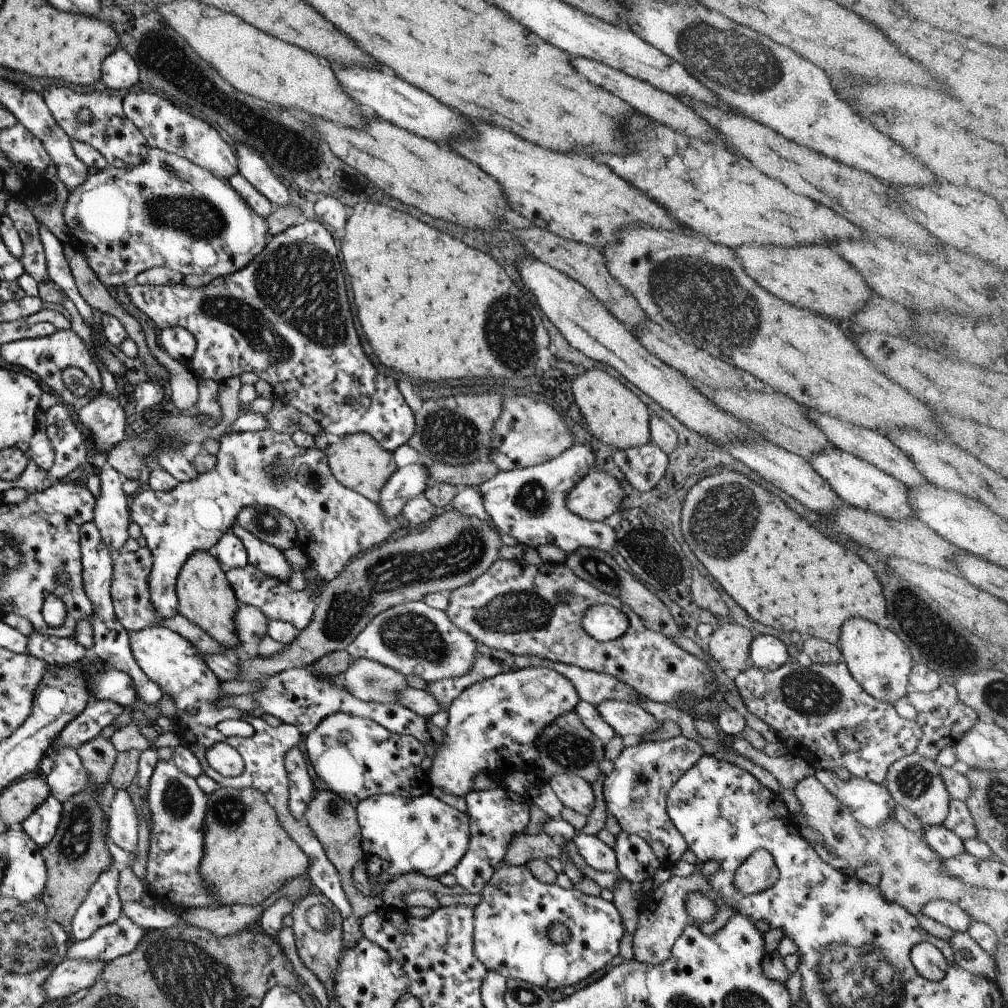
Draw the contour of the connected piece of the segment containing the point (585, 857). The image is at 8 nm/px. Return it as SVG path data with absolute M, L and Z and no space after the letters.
M581 831L572 839L573 846L582 861L595 871L616 873L616 857L611 848L608 848L595 836L587 836Z

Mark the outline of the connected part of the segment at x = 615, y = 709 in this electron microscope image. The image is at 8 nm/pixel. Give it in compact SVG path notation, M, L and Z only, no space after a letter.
M603 700L595 706L595 710L617 737L641 737L660 728L660 723L638 705Z

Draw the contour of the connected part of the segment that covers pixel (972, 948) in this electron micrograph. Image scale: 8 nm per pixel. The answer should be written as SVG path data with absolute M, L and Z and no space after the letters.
M957 932L948 941L953 963L962 970L994 981L996 967L992 956L986 954L965 932Z

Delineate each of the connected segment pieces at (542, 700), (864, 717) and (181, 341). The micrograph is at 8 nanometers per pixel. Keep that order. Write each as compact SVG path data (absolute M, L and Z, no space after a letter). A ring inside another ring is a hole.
M527 666L519 670L509 670L467 686L447 708L447 726L442 729L445 740L441 742L439 748L435 749L431 768L426 774L429 783L439 788L445 795L463 797L473 789L473 778L479 772L494 776L500 784L507 775L513 772L536 773L535 738L537 734L541 734L541 730L557 716L572 712L577 702L580 702L580 699L571 682L549 666Z
M842 660L832 664L811 664L807 668L796 662L787 662L773 671L750 666L737 674L733 683L747 711L771 727L783 746L793 746L796 751L811 753L812 756L806 759L806 762L815 770L831 771L843 767L850 776L882 785L889 766L914 753L922 736L921 728L914 720L898 717L893 704L876 700L862 691L861 686L849 675ZM844 729L851 733L863 732L868 739L867 746L859 748L857 752L846 752L839 748L835 740L836 733Z
M180 327L158 331L158 346L172 359L186 364L194 354L194 337Z

